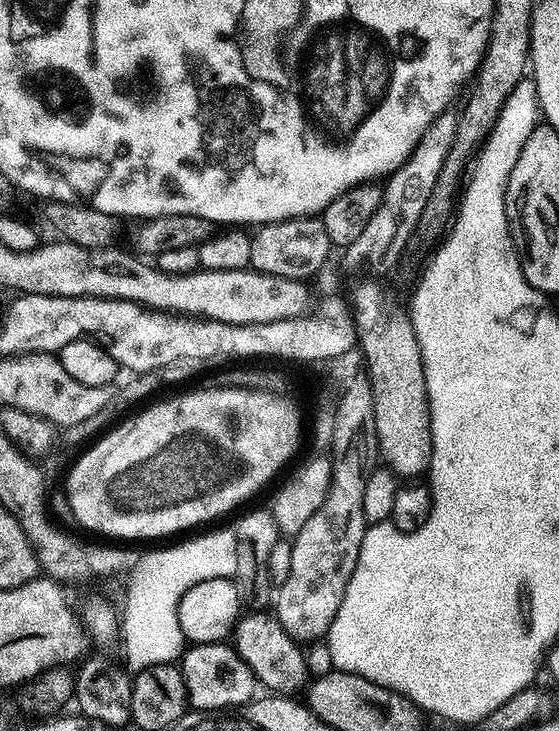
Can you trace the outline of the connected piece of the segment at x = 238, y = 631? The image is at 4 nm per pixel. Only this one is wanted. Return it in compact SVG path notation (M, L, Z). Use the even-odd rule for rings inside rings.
M256 610L253 616L245 615L234 629L234 647L240 653L246 666L256 675L257 681L264 684L269 693L277 696L295 697L303 693L310 683L308 657L305 649L283 629L275 615L263 616Z

